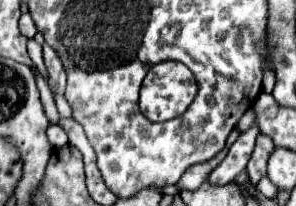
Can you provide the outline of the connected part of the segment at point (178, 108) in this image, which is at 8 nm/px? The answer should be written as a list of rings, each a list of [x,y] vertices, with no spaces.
[[[160,62],[150,68],[140,90],[140,110],[150,122],[166,122],[182,116],[196,96],[196,80],[188,66],[182,62]]]

